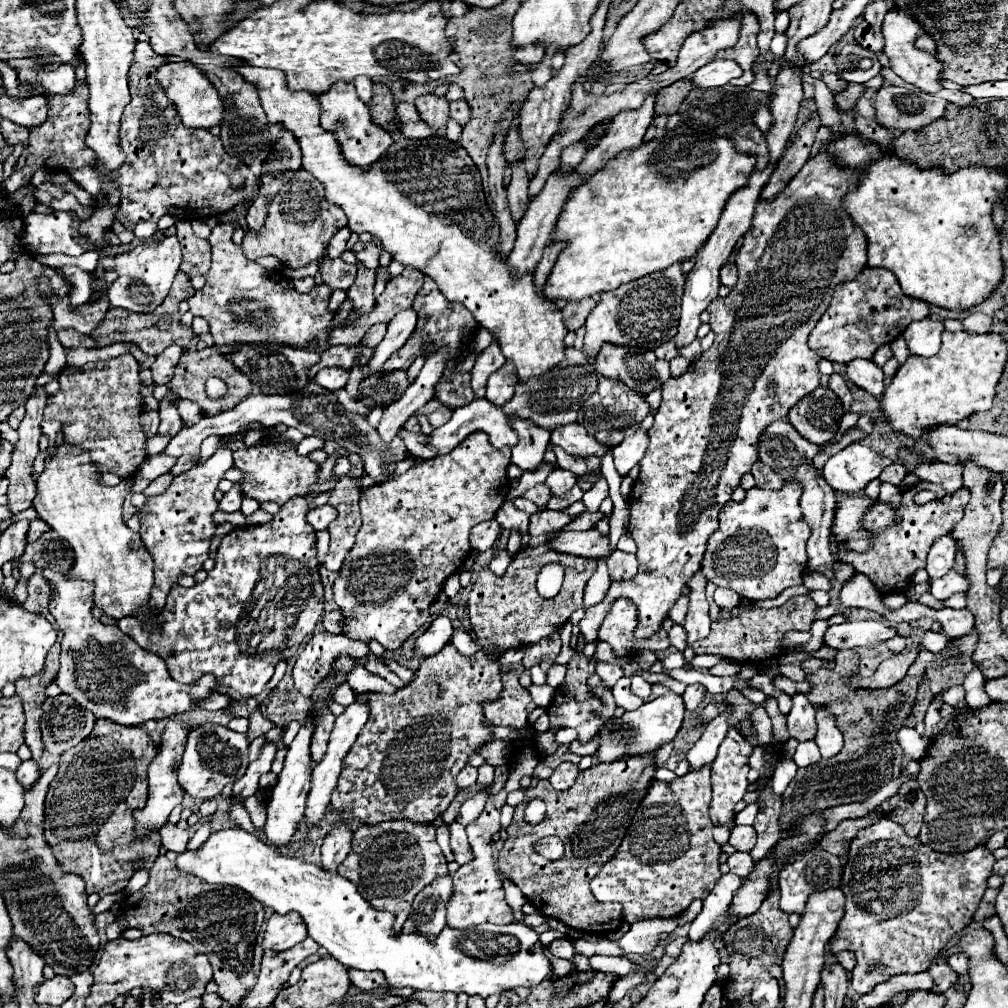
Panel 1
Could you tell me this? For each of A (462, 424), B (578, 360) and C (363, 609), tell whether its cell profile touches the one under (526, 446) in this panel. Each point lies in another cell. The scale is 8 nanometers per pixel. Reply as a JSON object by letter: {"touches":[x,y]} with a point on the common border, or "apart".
{"A":{"touches":[512,430]},"B":{"touches":[531,421]},"C":{"touches":[510,454]}}

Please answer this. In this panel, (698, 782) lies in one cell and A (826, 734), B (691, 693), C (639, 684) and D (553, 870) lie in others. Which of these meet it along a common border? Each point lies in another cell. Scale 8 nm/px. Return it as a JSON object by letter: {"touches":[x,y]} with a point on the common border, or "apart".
{"A":"apart","B":"apart","C":"apart","D":{"touches":[613,856]}}

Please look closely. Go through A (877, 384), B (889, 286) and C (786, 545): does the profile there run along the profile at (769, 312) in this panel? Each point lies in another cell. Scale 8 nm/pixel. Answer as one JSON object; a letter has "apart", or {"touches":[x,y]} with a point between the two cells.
{"A":"apart","B":{"touches":[826,309]},"C":{"touches":[712,533]}}

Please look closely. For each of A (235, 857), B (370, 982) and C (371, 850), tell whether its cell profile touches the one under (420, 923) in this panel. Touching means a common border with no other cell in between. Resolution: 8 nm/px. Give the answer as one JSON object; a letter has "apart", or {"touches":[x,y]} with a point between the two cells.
{"A":{"touches":[424,935]},"B":"apart","C":{"touches":[417,894]}}

